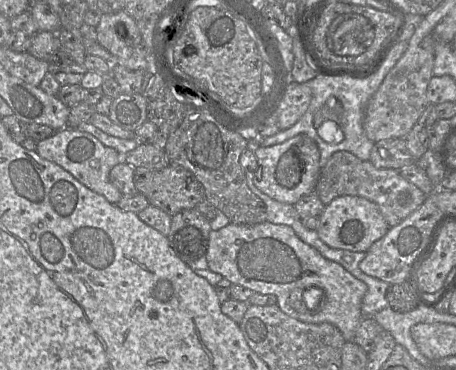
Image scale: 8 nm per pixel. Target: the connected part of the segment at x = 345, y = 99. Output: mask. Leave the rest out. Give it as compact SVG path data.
M398 41L378 71L366 78L317 74L315 78L306 82L312 91L312 99L305 114L293 126L280 130L273 136L260 138L258 132L258 140L250 141L249 148L268 147L280 144L298 134L305 134L313 139L318 146L321 168L326 165L332 154L337 151L348 151L360 160L368 161L374 142L368 139L363 129L366 106L382 84L387 73L402 57L407 47L408 43L406 41Z

